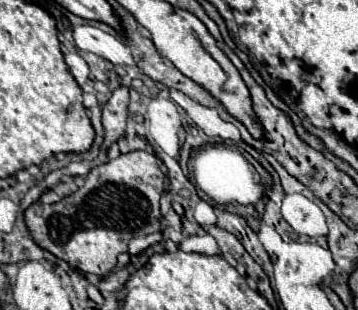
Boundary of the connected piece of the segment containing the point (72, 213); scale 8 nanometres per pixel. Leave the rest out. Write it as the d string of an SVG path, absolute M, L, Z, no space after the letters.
M134 150L92 168L84 186L60 202L34 202L24 210L24 222L40 248L80 272L92 272L102 278L114 270L116 258L128 250L130 238L160 230L162 194L164 174L158 166L158 158L150 152Z

